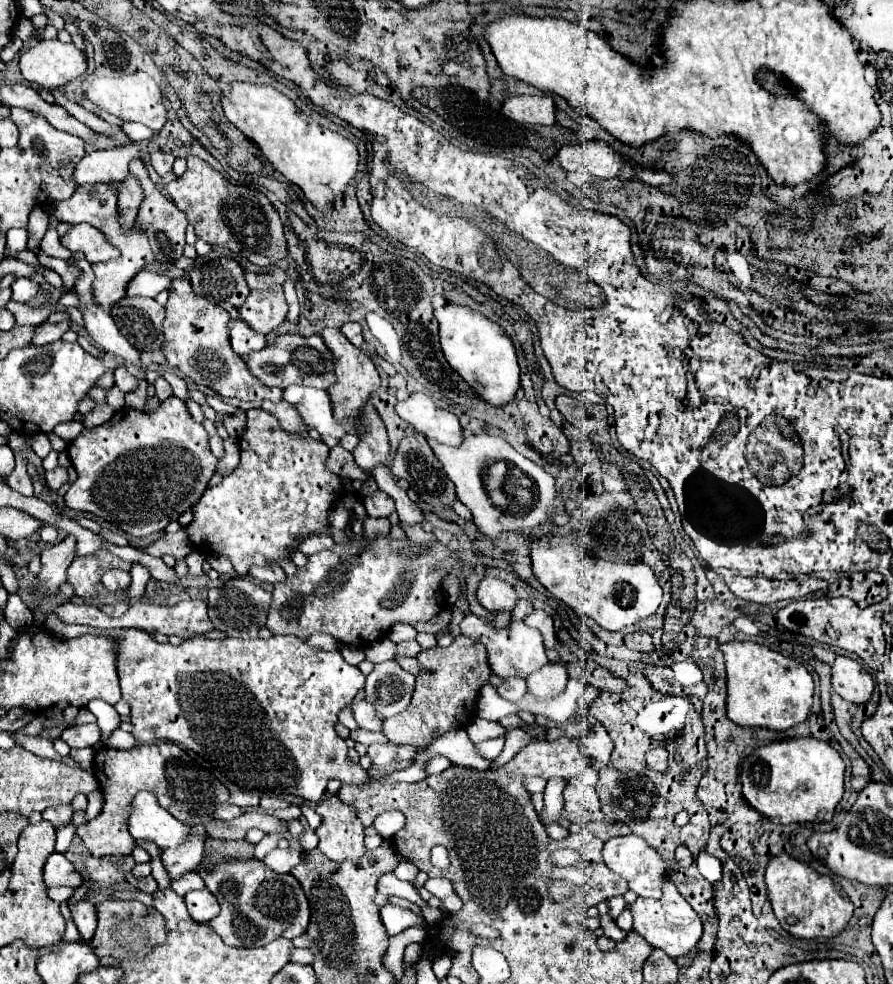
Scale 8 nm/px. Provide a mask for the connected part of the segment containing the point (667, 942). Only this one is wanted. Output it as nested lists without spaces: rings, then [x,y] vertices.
[[[666,881],[664,895],[660,899],[636,899],[630,905],[634,917],[634,931],[638,931],[652,947],[662,949],[668,957],[678,959],[688,955],[702,937],[702,919],[688,905],[688,901],[678,893],[672,881]]]

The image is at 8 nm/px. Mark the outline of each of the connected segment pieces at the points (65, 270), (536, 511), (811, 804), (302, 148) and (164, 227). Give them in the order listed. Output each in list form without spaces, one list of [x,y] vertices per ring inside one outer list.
[[[38,251],[36,257],[44,267],[52,269],[60,275],[65,287],[63,294],[70,292],[77,276],[80,274],[80,269],[75,264],[69,264],[66,260],[46,255],[44,251]]]
[[[480,433],[480,435],[468,435],[464,437],[462,445],[460,447],[450,447],[450,445],[440,445],[436,443],[432,447],[434,455],[440,459],[440,463],[444,465],[444,471],[446,475],[450,477],[450,481],[456,485],[456,495],[458,499],[472,511],[474,515],[474,525],[490,539],[496,539],[500,533],[504,531],[516,531],[516,529],[526,529],[526,527],[536,527],[540,523],[546,523],[552,519],[552,511],[554,511],[554,505],[552,505],[552,495],[542,495],[540,491],[534,491],[536,497],[532,501],[532,509],[522,509],[520,513],[510,513],[510,511],[504,511],[488,493],[486,493],[486,485],[484,485],[484,471],[488,471],[488,467],[496,461],[508,461],[508,463],[514,463],[518,465],[520,463],[520,457],[512,459],[510,453],[516,453],[512,449],[512,445],[508,441],[504,441],[502,437],[494,437],[494,435],[486,435],[486,433]]]
[[[804,737],[754,749],[740,765],[744,799],[766,819],[788,823],[828,823],[844,795],[844,761],[826,741]]]
[[[234,83],[232,91],[228,97],[222,97],[222,107],[226,117],[250,139],[258,145],[262,155],[274,165],[276,171],[280,171],[288,181],[298,185],[306,199],[318,209],[326,211],[334,205],[336,199],[340,199],[346,193],[348,183],[354,179],[358,171],[358,149],[356,145],[342,137],[340,133],[328,131],[320,127],[316,121],[312,121],[308,115],[298,111],[298,107],[280,91],[274,87],[260,87],[260,85],[250,85],[250,83]]]
[[[132,159],[128,169],[134,177],[138,177],[140,187],[144,191],[136,225],[144,231],[144,221],[146,221],[146,233],[164,233],[172,249],[184,249],[184,233],[188,225],[186,215],[174,205],[174,201],[164,197],[162,191],[150,181],[142,159]]]

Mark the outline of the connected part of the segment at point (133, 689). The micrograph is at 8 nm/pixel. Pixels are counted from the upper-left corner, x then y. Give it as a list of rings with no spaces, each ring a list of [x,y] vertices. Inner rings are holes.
[[[129,628],[122,635],[116,635],[116,639],[120,639],[120,647],[118,647],[120,687],[122,687],[122,697],[130,703],[130,721],[134,727],[132,735],[136,737],[136,741],[140,741],[140,743],[174,741],[180,747],[192,749],[200,757],[208,759],[226,779],[230,779],[232,783],[236,783],[242,789],[268,791],[268,793],[276,793],[276,795],[298,795],[312,803],[318,803],[324,797],[330,779],[340,779],[342,783],[352,783],[352,785],[364,783],[368,779],[368,773],[360,765],[354,765],[348,761],[348,747],[346,747],[344,739],[338,737],[334,731],[334,723],[338,721],[338,711],[352,703],[356,693],[364,687],[364,679],[366,679],[358,667],[344,661],[340,651],[324,651],[324,649],[308,647],[304,641],[294,639],[292,635],[272,635],[270,639],[250,639],[250,641],[230,639],[230,637],[226,637],[226,639],[194,637],[194,639],[186,639],[182,645],[174,647],[170,643],[162,645],[162,643],[154,641],[152,635],[140,631],[140,629]]]

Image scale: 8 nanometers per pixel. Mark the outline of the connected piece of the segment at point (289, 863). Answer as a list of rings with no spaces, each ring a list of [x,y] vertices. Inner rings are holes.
[[[276,847],[274,851],[270,851],[266,857],[264,857],[264,863],[276,871],[276,873],[290,873],[292,867],[296,867],[300,863],[300,851],[296,849],[280,849]]]

